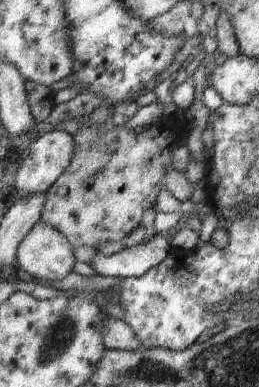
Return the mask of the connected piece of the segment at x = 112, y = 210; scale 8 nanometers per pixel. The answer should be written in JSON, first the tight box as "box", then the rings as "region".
{"box":[42,115,190,250],"region":[[[176,115],[163,117],[162,121],[146,126],[137,132],[124,125],[113,125],[111,120],[83,127],[73,136],[75,149],[70,164],[45,192],[42,222],[64,234],[74,250],[79,246],[95,248],[98,243],[118,241],[122,243],[135,228],[141,226],[144,212],[154,207],[158,192],[164,189],[165,175],[171,170],[173,148],[186,144],[190,129],[180,124]]]}

